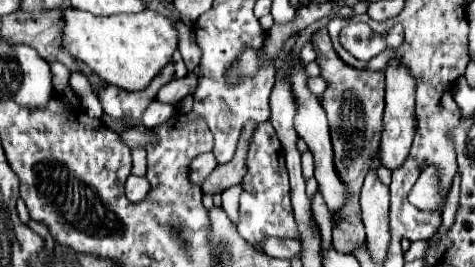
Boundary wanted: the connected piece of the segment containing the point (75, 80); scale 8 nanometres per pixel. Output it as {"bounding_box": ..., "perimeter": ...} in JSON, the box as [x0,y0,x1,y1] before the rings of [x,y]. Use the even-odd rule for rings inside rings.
{"bounding_box":[69,71,91,95],"perimeter":[[[73,71],[71,73],[71,79],[69,79],[69,85],[77,91],[77,93],[83,93],[83,95],[89,95],[91,93],[91,87],[89,87],[89,79],[79,73],[79,71]]]}

